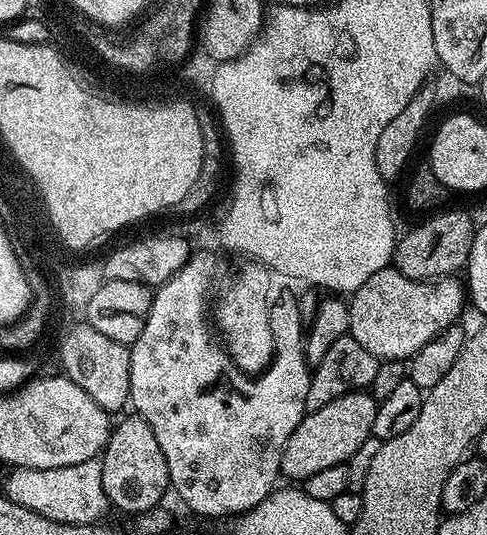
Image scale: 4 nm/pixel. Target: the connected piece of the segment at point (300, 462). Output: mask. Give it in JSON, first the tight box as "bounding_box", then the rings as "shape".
{"bounding_box":[280,390,379,481],"shape":[[[369,390],[344,393],[344,397],[336,397],[336,401],[328,401],[328,405],[315,411],[307,411],[305,417],[292,429],[292,437],[288,437],[288,445],[284,445],[284,453],[280,457],[281,474],[290,479],[305,481],[328,469],[332,465],[349,464],[350,458],[365,445],[371,442],[376,421],[376,409],[379,400]]]}

